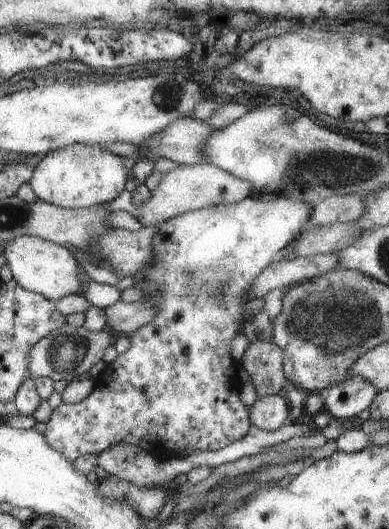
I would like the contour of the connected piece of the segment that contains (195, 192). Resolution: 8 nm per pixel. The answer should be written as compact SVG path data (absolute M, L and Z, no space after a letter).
M204 161L189 166L179 166L167 171L158 187L151 191L150 200L142 206L137 206L139 220L144 226L160 225L171 217L199 210L208 206L230 205L253 195L253 183L231 174L213 163Z

